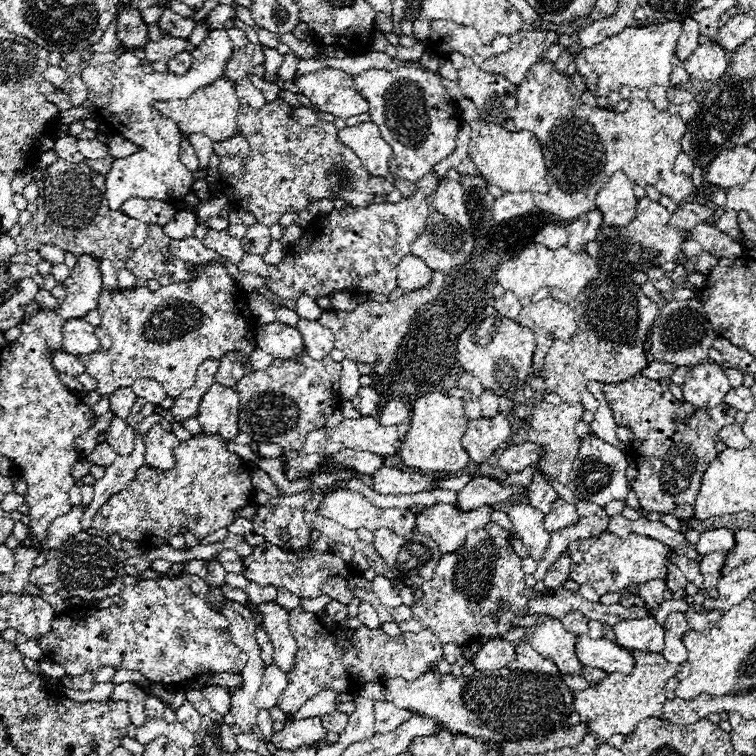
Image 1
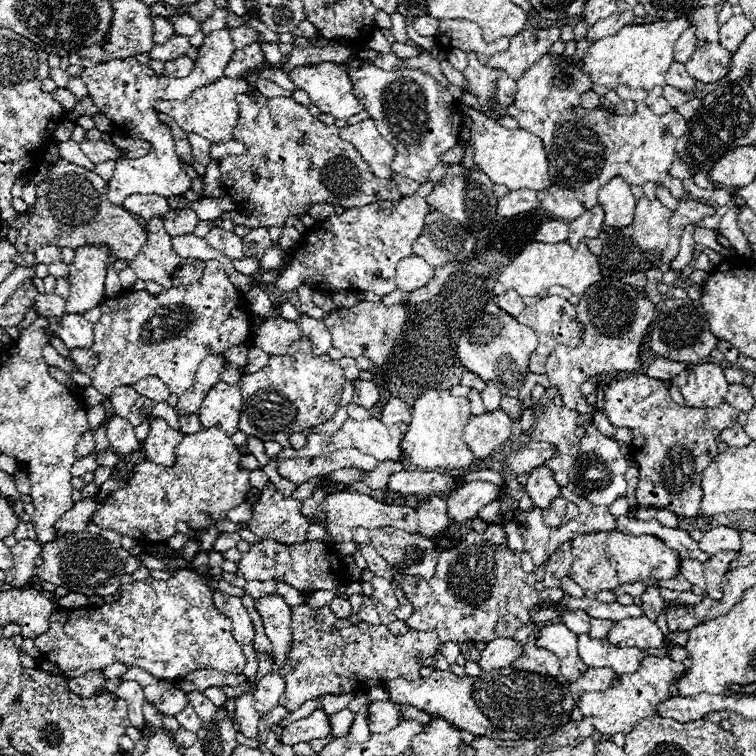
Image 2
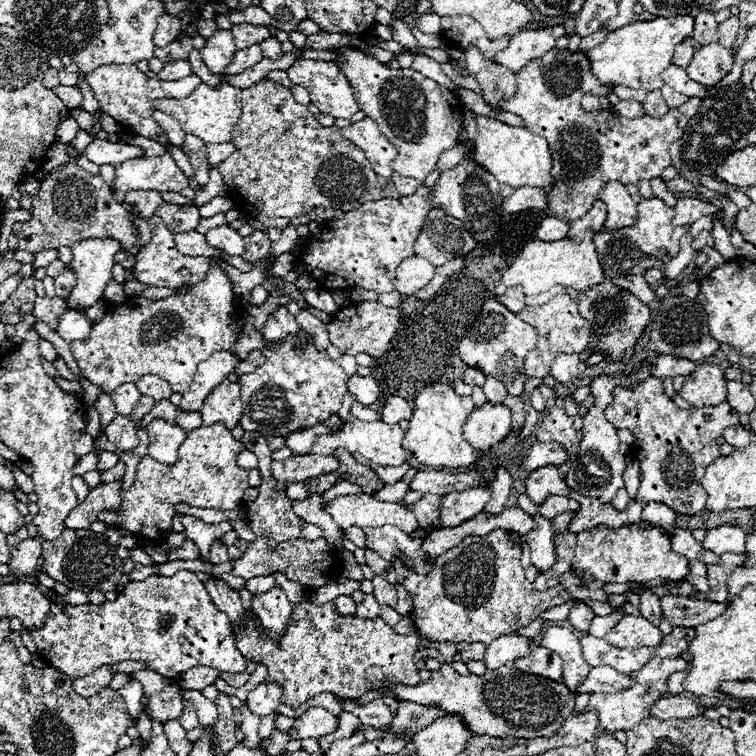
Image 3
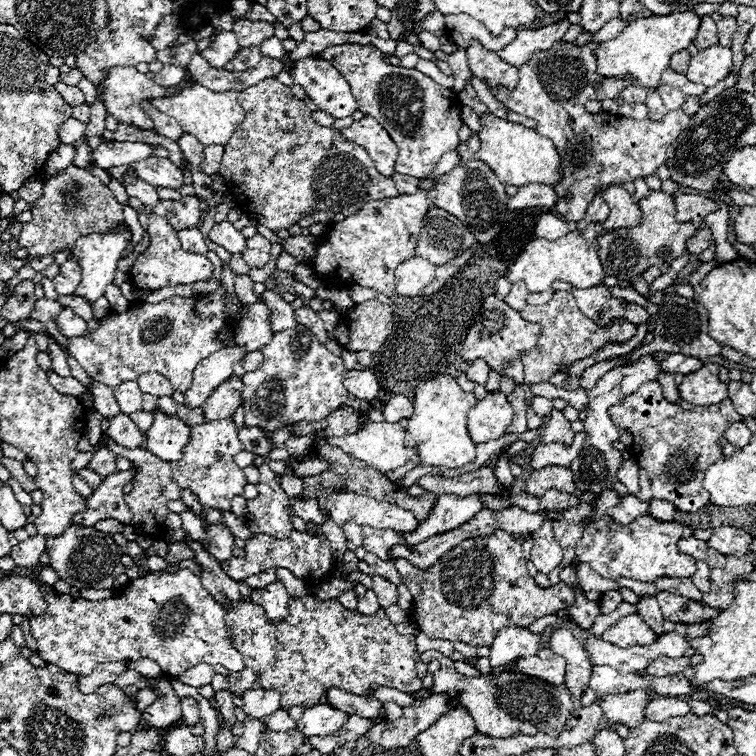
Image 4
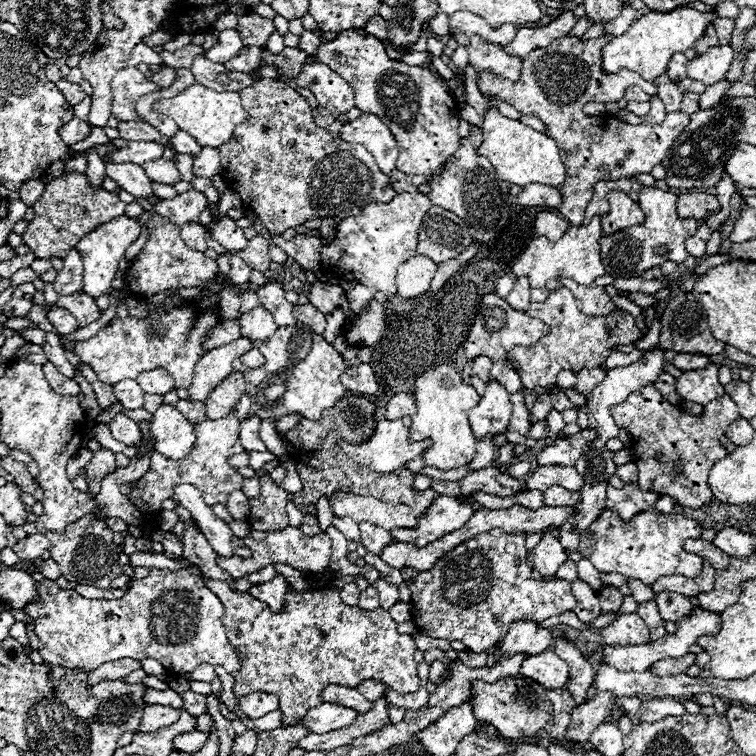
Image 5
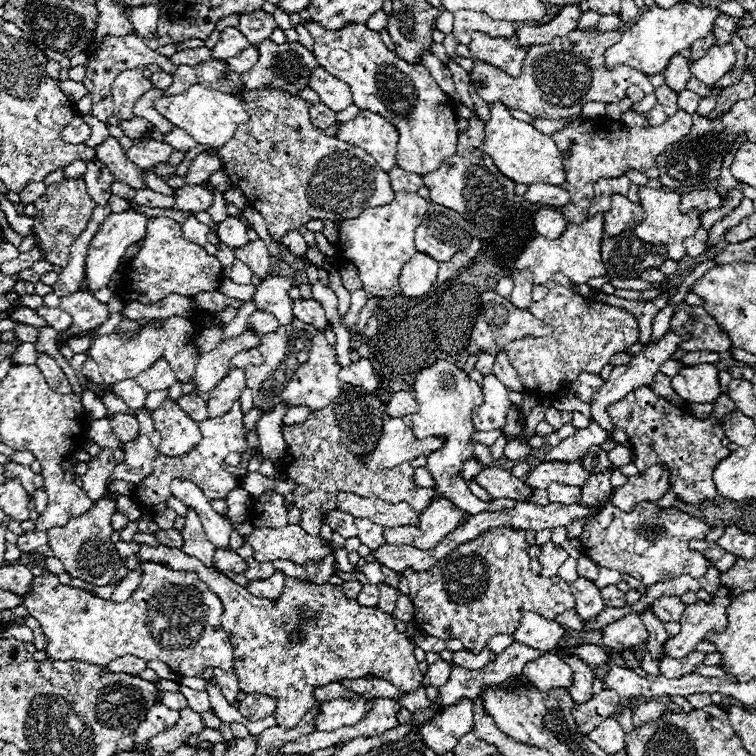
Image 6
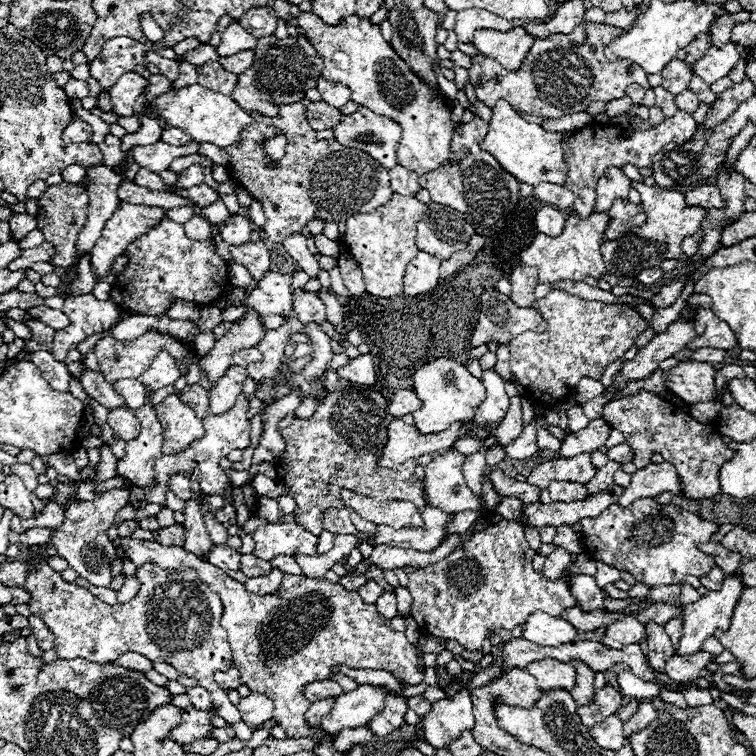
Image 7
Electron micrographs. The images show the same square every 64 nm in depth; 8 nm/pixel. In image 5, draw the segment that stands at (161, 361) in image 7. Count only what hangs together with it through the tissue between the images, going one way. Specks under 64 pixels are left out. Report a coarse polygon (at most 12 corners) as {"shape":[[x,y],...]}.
{"shape":[[166,370],[140,374],[136,382],[146,394],[174,390],[174,380]]}

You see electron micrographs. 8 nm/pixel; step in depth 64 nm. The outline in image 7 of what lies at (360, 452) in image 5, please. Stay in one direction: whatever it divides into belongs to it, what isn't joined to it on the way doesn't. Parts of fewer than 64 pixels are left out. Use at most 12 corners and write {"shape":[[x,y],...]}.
{"shape":[[402,420],[388,426],[378,466],[394,468],[410,458],[448,450],[462,436],[486,438],[490,428],[474,432],[450,426],[420,436]]}

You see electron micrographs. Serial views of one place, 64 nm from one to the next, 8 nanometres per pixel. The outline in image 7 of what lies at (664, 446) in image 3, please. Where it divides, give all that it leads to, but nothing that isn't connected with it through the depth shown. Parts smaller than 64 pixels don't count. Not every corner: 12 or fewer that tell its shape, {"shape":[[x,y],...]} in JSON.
{"shape":[[648,390],[608,402],[634,464],[676,466],[686,498],[714,498],[734,452]]}

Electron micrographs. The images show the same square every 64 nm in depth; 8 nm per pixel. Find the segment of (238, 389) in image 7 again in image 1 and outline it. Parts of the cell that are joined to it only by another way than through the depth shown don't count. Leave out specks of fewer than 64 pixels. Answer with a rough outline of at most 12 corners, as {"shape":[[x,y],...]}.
{"shape":[[214,384],[196,418],[206,434],[238,436],[240,398]]}

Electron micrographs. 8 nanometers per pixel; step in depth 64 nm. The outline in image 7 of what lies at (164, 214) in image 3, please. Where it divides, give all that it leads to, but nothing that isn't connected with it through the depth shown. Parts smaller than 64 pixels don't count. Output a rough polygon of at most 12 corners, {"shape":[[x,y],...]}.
{"shape":[[206,184],[178,190],[196,208],[216,202],[218,194]]}

